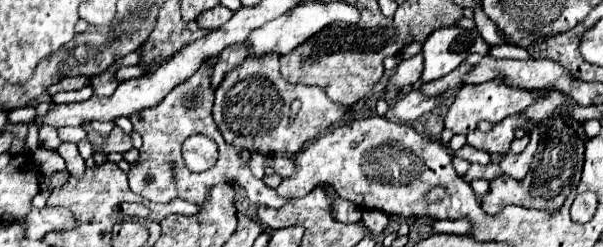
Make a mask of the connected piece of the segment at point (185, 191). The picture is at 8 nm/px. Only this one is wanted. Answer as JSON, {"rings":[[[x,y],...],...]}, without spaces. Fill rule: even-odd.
{"rings":[[[202,63],[200,69],[188,77],[186,81],[182,81],[180,85],[176,85],[158,105],[154,105],[152,109],[142,109],[140,113],[132,113],[128,119],[134,125],[134,131],[138,131],[142,135],[142,147],[140,147],[140,157],[136,163],[130,165],[128,171],[128,183],[130,189],[152,201],[152,203],[168,203],[174,197],[182,197],[194,205],[202,203],[210,185],[214,183],[226,183],[226,181],[238,181],[240,187],[246,189],[248,199],[254,205],[266,205],[266,207],[282,207],[284,203],[288,203],[288,197],[280,197],[276,193],[276,189],[266,187],[262,181],[254,179],[254,175],[250,173],[250,153],[244,149],[236,149],[232,145],[226,145],[226,141],[222,141],[222,135],[218,133],[218,127],[214,125],[212,119],[212,105],[214,105],[214,89],[210,85],[210,75],[212,75],[212,67],[208,63]],[[200,133],[210,137],[212,141],[216,141],[218,145],[218,163],[214,169],[206,171],[206,173],[192,173],[186,169],[184,159],[180,155],[180,147],[184,143],[184,139],[188,139],[190,135]],[[172,163],[174,163],[174,171],[176,177],[172,177]],[[146,175],[150,175],[150,183],[146,183]]]}

